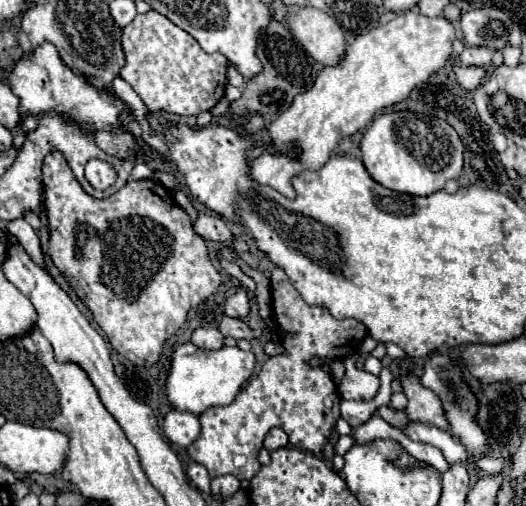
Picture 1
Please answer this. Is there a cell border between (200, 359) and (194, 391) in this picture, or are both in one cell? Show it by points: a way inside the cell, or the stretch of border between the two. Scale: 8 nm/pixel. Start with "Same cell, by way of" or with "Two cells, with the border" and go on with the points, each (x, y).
Same cell, by way of (203, 375)

